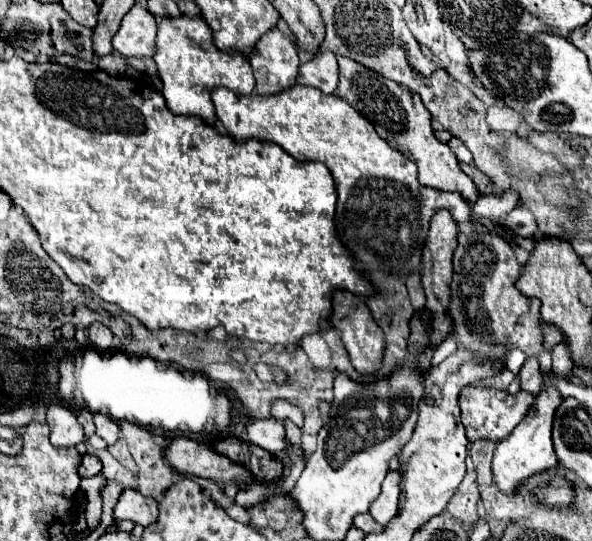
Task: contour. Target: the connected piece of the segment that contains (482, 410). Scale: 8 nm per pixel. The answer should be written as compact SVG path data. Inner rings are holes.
M472 385L466 387L460 393L460 409L462 409L462 423L466 427L468 441L476 441L476 439L502 441L524 419L532 403L534 403L534 395L528 395L526 391L520 391L518 395L510 395L506 391L496 391L488 387L472 387Z

